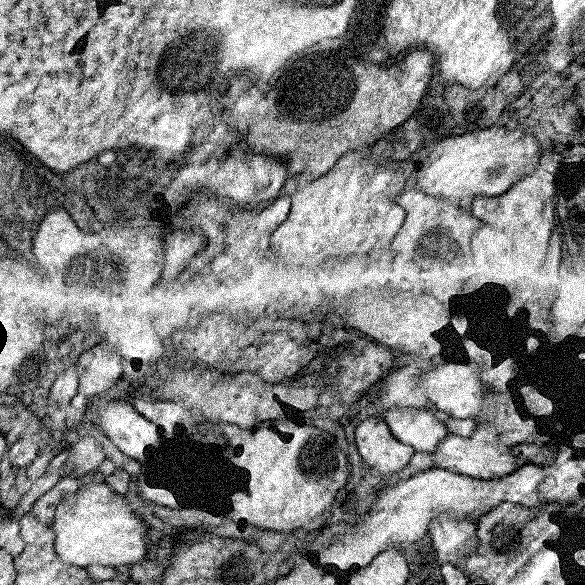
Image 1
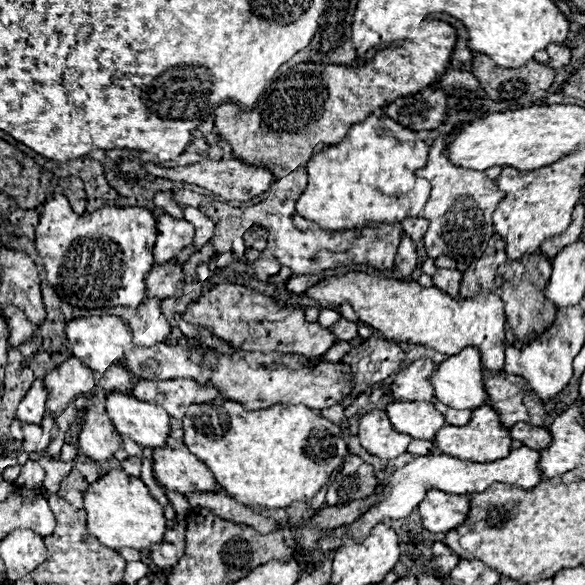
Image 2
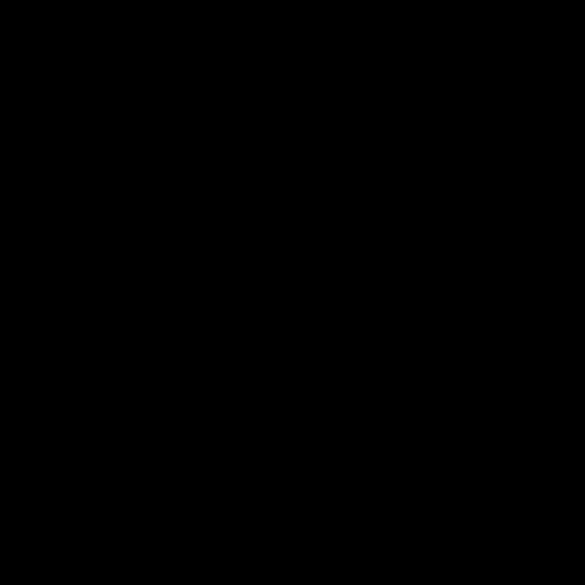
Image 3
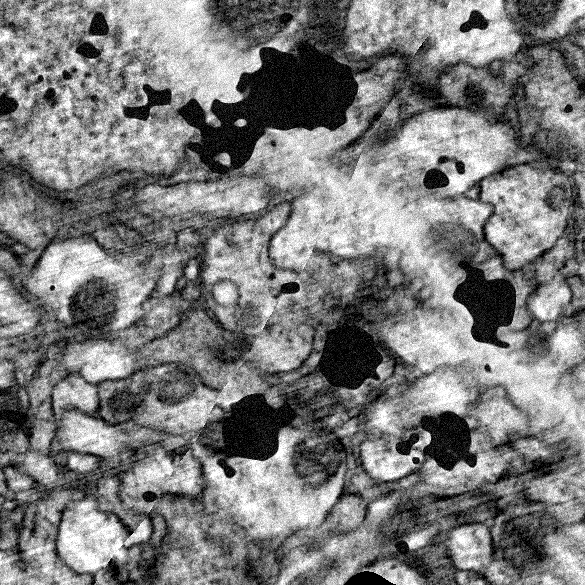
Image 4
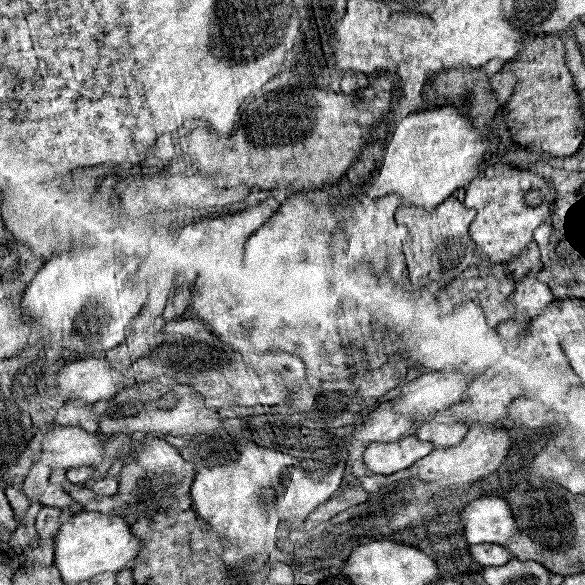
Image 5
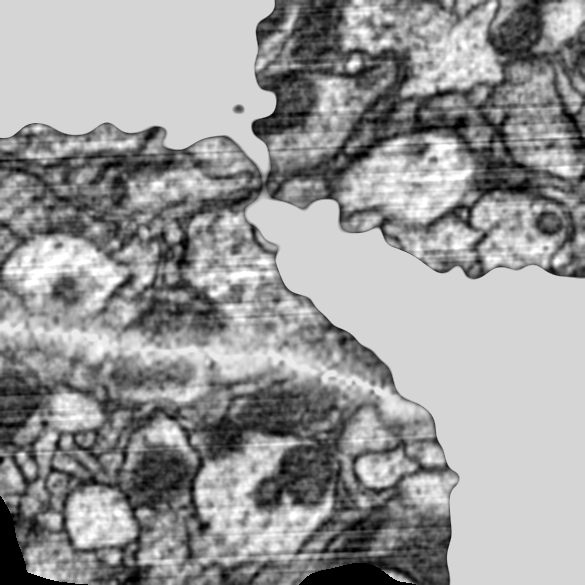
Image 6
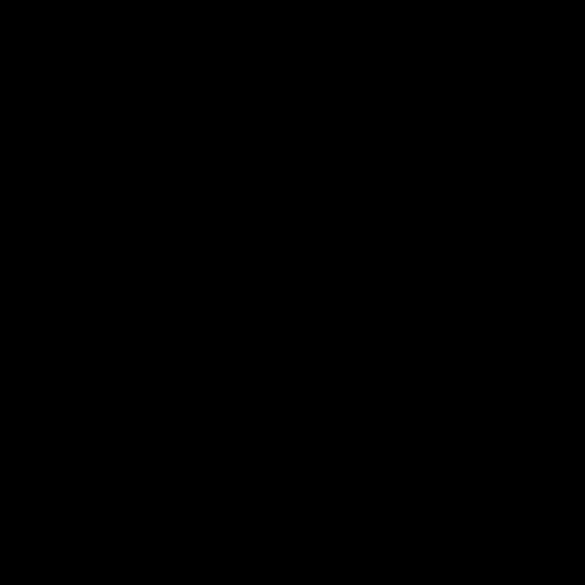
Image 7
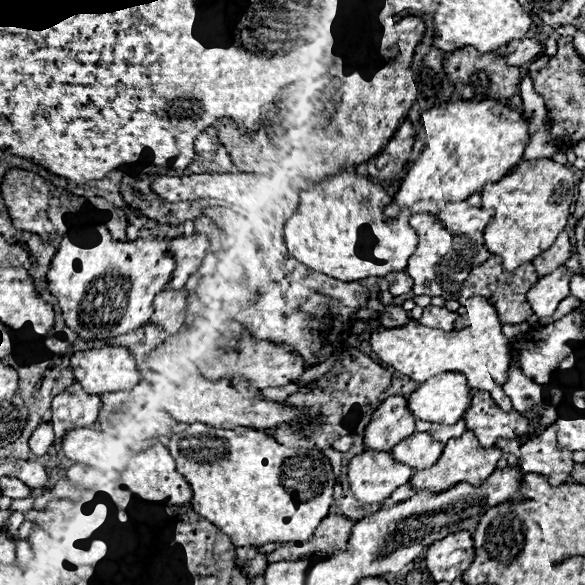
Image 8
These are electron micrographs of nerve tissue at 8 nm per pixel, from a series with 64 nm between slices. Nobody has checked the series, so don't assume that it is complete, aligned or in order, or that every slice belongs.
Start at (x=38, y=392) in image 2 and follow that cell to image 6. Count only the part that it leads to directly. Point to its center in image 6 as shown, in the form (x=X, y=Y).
(x=43, y=451)

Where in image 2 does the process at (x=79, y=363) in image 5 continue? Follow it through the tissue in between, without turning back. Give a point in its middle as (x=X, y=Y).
(x=109, y=346)

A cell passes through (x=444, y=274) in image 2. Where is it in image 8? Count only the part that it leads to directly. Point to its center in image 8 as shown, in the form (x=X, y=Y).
(x=439, y=318)

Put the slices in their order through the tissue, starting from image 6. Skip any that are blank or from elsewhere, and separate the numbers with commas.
6, 5, 4, 8, 1, 2

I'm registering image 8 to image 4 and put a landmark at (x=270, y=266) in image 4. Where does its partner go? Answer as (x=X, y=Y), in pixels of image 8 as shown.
(x=282, y=256)

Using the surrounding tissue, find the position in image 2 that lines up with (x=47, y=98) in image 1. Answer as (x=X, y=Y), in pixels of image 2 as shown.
(x=34, y=104)

